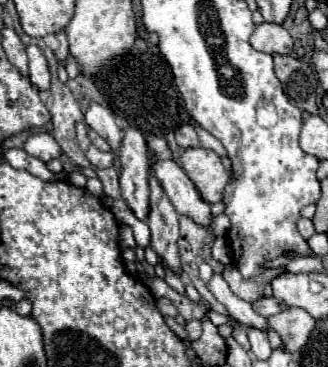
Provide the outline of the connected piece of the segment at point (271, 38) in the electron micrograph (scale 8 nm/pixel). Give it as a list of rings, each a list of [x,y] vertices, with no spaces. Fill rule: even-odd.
[[[262,23],[256,27],[256,31],[250,37],[250,45],[262,53],[280,53],[290,55],[292,53],[292,37],[290,33],[276,23]]]

